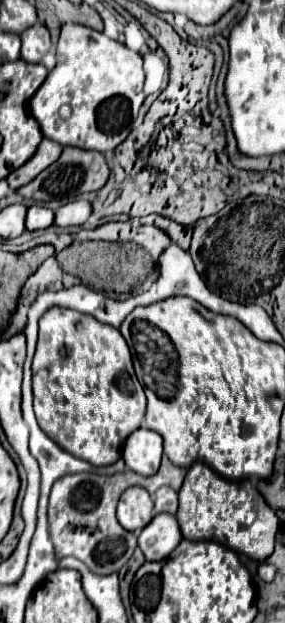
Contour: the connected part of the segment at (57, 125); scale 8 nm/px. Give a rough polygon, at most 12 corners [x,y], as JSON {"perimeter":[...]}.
{"perimeter":[[62,26],[30,98],[42,136],[110,152],[144,102],[142,56]]}

